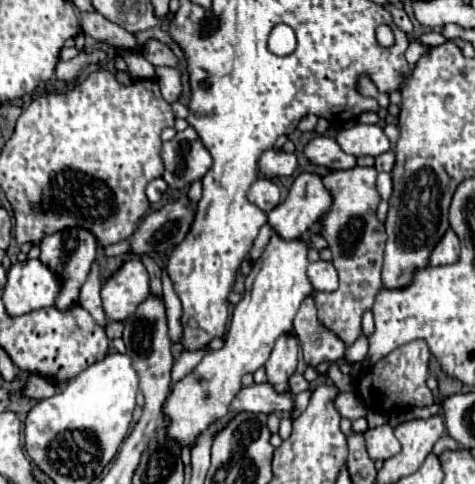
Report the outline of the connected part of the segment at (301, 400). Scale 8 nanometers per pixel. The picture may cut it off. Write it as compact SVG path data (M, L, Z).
M305 390L305 392L301 392L301 394L295 396L295 410L291 410L291 420L297 418L297 416L307 408L309 396L311 396L311 390Z

